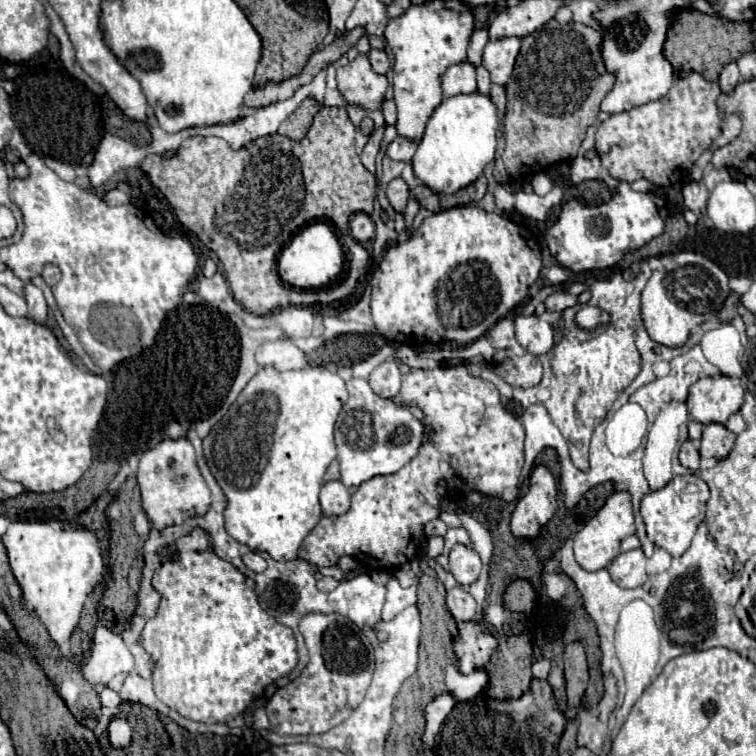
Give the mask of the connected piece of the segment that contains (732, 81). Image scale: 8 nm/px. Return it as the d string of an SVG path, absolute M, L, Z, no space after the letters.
M735 62L725 64L723 70L721 70L721 76L719 76L721 90L723 92L731 92L731 88L735 88L737 80L739 80L739 68L737 68L737 64Z

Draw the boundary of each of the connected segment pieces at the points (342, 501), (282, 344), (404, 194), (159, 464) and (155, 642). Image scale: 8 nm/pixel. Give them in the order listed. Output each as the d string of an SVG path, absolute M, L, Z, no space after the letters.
M335 480L335 482L327 482L321 488L319 500L321 500L321 508L323 508L325 516L337 516L337 514L347 512L351 492L339 480Z
M275 340L275 342L263 344L257 350L255 360L259 366L273 366L279 372L307 366L305 354L297 346L293 346L289 340Z
M401 178L391 180L387 186L387 198L389 198L389 204L395 208L395 212L403 212L407 206L407 200L409 200L407 184Z
M187 438L161 440L157 446L145 450L139 460L137 482L141 486L143 510L147 512L153 528L165 528L169 524L181 524L193 514L207 512L211 494L203 476L195 464L195 450Z
M195 528L191 534L177 538L165 552L169 558L155 570L151 580L153 588L161 594L161 604L157 614L147 620L139 638L139 644L153 660L155 694L185 718L205 724L225 724L239 716L269 684L289 676L297 666L293 630L261 608L255 580L217 556L211 550L211 538L205 530Z

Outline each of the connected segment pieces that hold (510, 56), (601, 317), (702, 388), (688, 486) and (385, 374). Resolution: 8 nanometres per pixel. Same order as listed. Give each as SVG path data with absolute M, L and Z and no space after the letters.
M503 38L495 42L487 42L483 50L483 66L489 70L493 84L501 84L501 86L507 84L515 66L515 58L519 54L519 46L521 46L521 38Z
M583 306L583 310L585 310L585 316L577 316L577 324L581 330L595 330L595 328L609 322L607 312L601 312L601 310L591 308L591 306Z
M713 376L695 382L689 388L687 412L695 422L725 424L744 403L745 390L737 378Z
M685 474L685 476L675 476L665 488L657 492L649 492L641 500L641 516L647 526L647 536L649 540L667 550L671 556L681 556L687 552L691 546L691 538L695 536L697 526L705 518L705 502L709 498L709 488L707 484L695 476L695 474Z
M383 362L379 364L371 376L369 376L369 384L373 388L375 394L383 396L383 398L391 398L399 392L401 388L401 372L399 366L395 362Z

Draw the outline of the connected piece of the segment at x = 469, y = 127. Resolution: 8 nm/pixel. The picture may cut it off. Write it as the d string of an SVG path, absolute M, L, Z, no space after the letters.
M475 92L443 100L431 114L425 134L411 160L417 180L435 194L455 194L457 190L473 184L495 156L497 130L499 118L491 98Z

